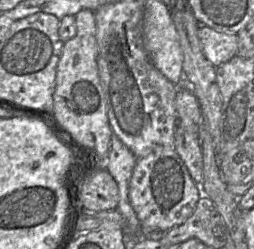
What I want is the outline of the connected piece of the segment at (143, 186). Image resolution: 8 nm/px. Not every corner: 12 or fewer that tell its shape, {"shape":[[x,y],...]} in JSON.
{"shape":[[174,146],[137,158],[129,200],[169,231],[203,195]]}

